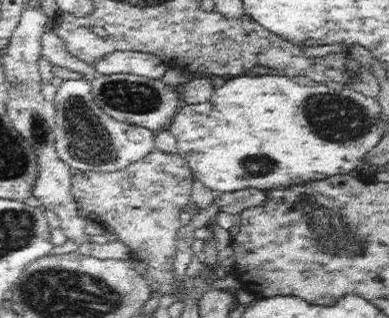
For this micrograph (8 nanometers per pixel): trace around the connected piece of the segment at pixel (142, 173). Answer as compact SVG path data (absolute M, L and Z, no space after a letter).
M154 149L141 161L129 164L127 168L119 171L106 172L79 172L71 179L71 193L79 203L80 210L91 219L95 219L111 232L122 244L133 252L133 257L147 264L146 280L155 292L163 295L175 292L177 288L177 275L173 271L175 254L177 252L176 240L179 229L182 227L179 216L183 210L191 205L193 172L187 162L177 152L161 152Z

